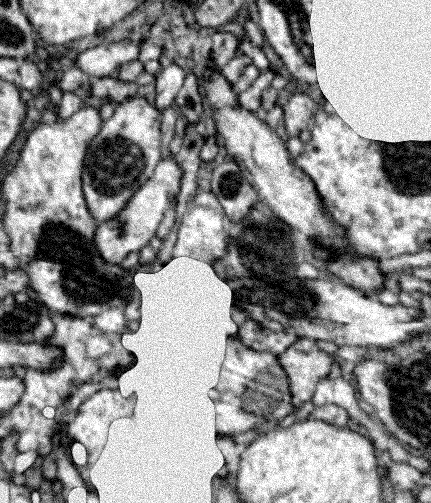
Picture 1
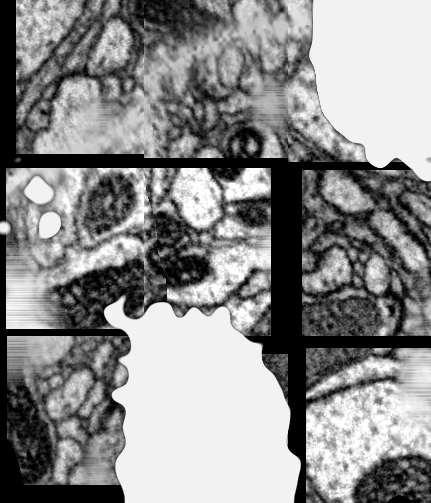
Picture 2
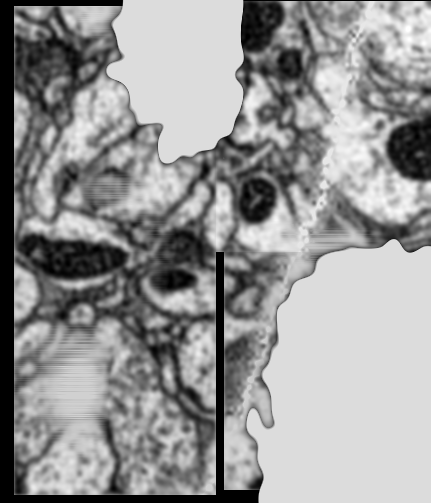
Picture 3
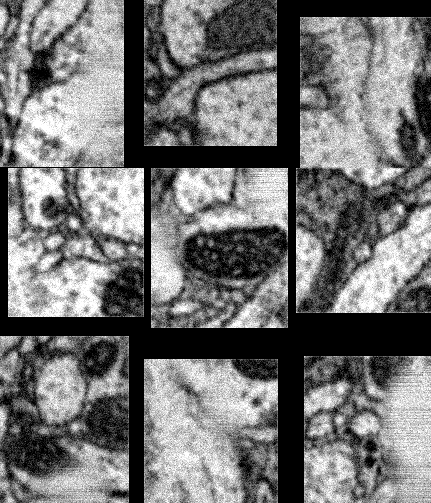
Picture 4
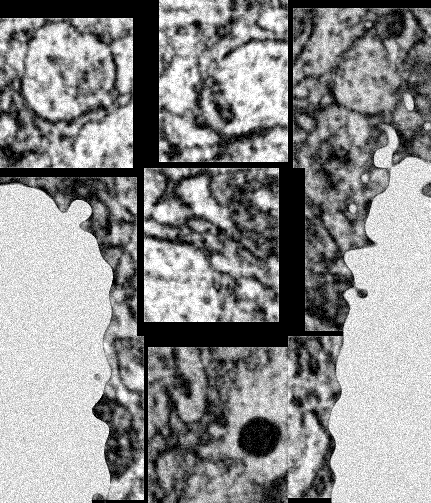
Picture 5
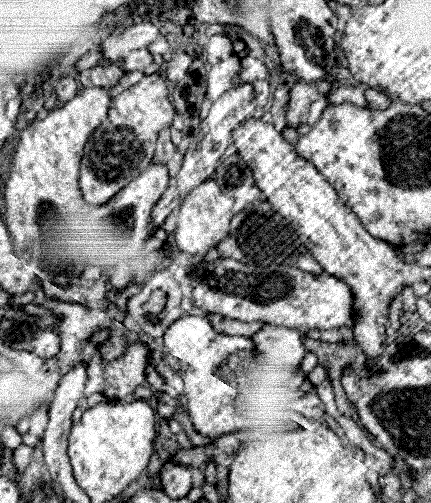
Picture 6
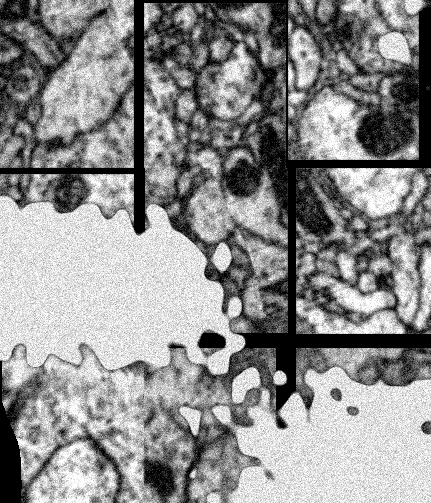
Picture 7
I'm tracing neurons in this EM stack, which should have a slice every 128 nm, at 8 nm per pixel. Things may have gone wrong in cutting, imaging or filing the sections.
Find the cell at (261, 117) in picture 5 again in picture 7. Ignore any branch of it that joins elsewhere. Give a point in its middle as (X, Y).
(72, 500)

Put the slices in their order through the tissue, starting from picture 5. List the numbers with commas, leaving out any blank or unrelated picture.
5, 1, 6, 4, 2, 3, 7

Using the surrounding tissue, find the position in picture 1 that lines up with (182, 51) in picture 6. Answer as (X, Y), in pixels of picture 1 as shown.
(179, 60)

